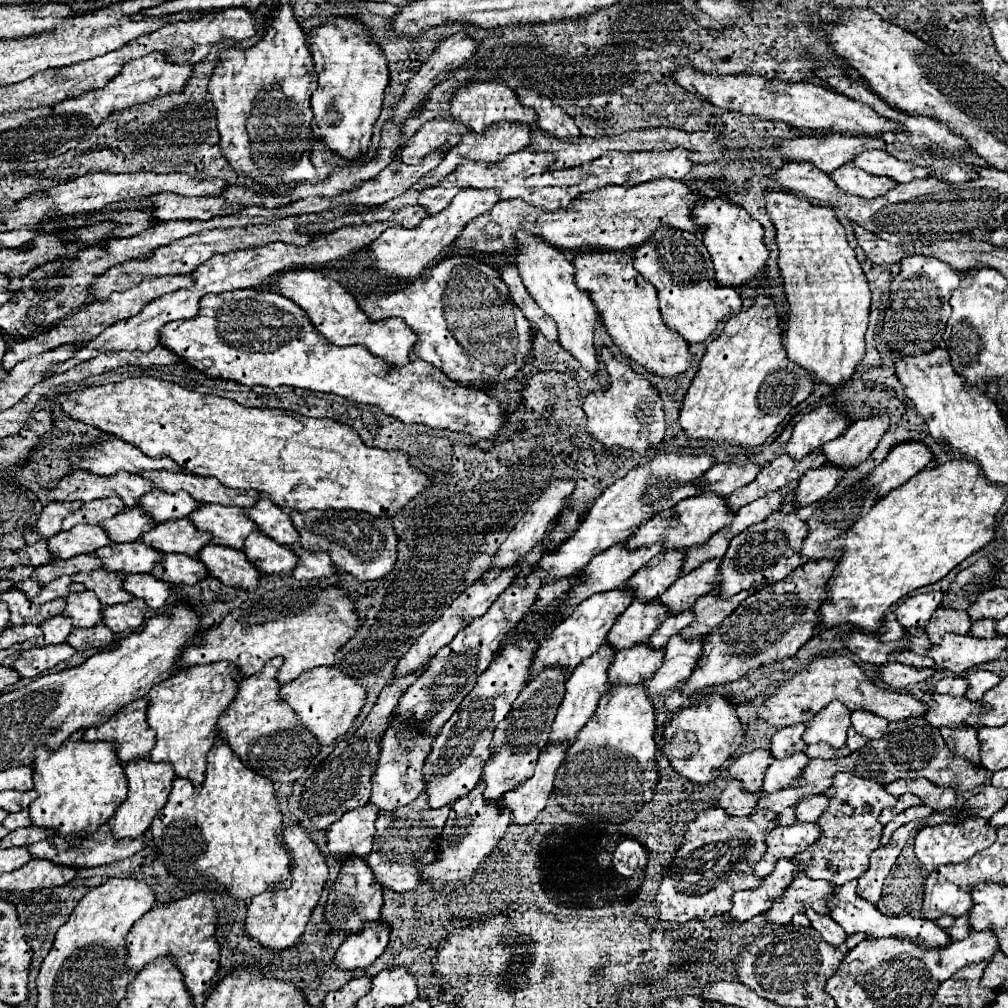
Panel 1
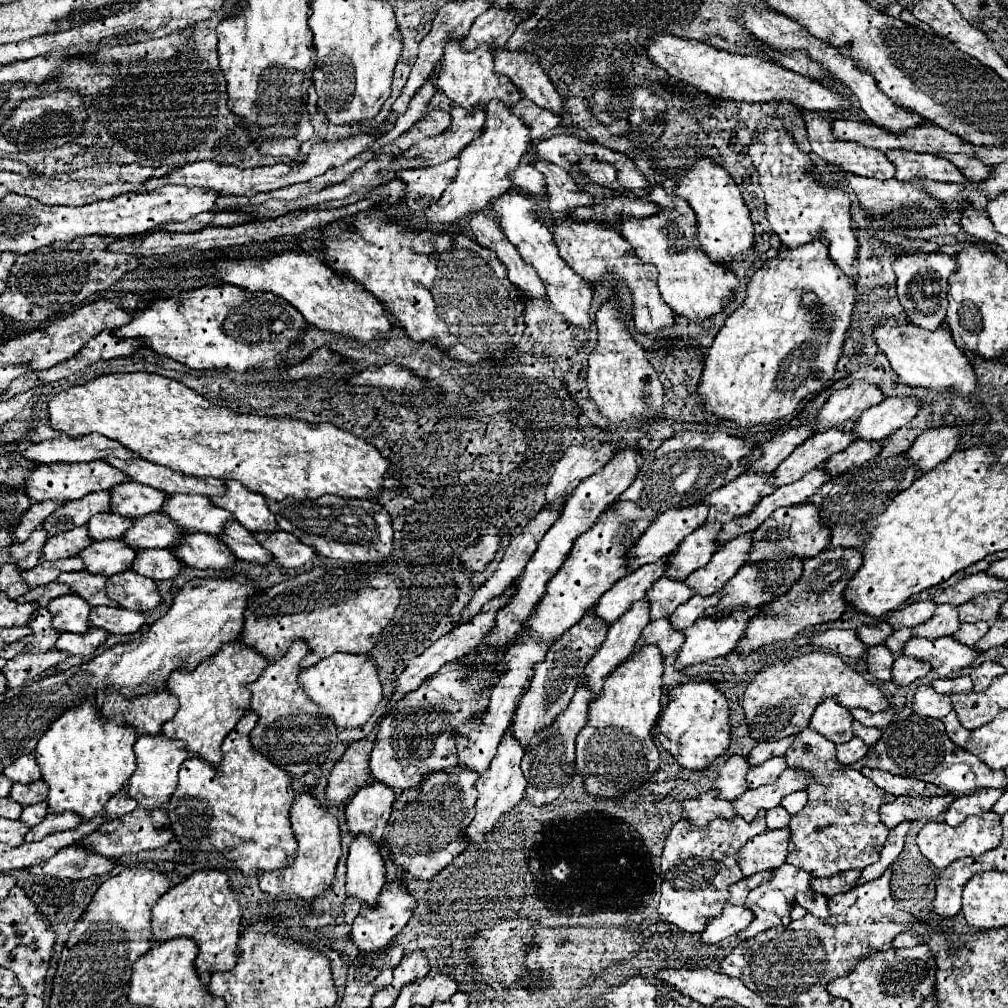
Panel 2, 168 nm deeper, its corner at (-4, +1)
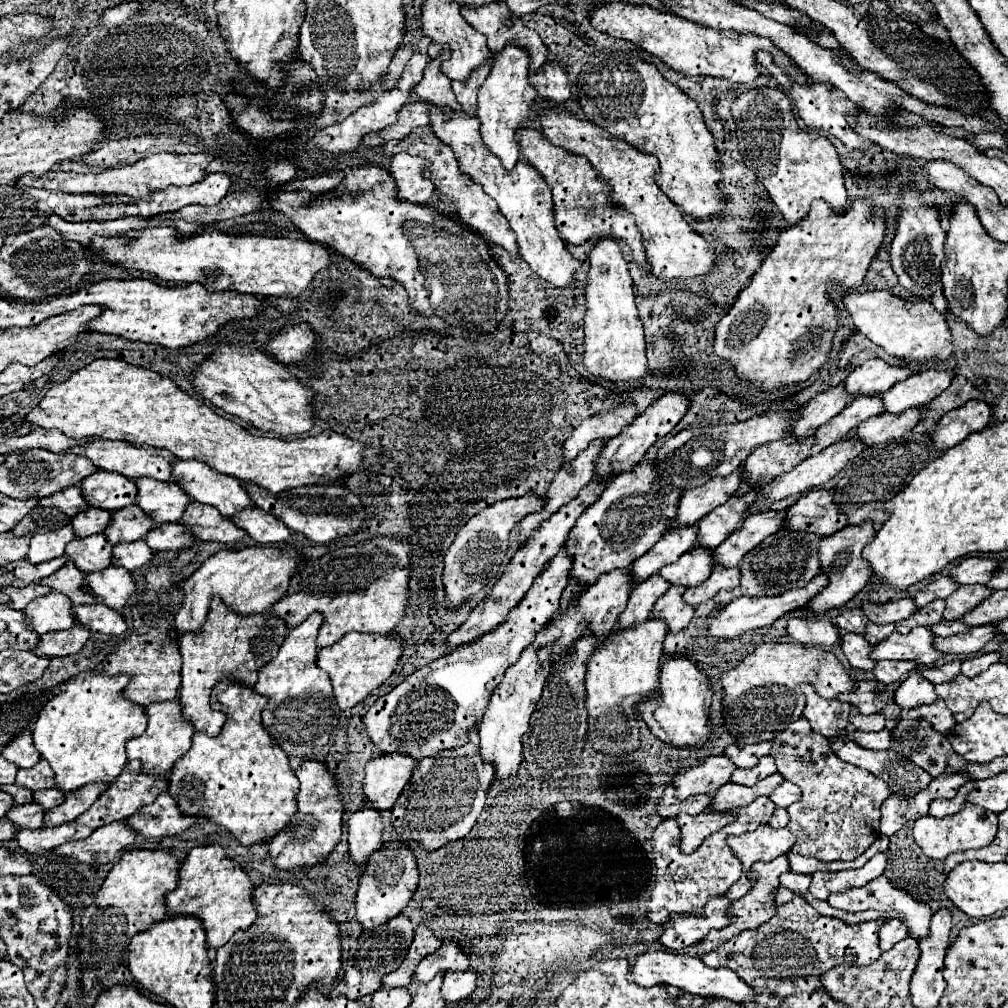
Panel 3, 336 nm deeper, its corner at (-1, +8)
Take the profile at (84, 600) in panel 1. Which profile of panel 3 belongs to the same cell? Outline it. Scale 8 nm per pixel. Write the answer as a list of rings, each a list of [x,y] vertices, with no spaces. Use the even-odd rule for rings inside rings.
[[[49,592],[35,598],[29,608],[25,608],[25,614],[29,616],[29,622],[37,634],[45,634],[49,630],[67,630],[75,624],[71,600],[59,592]]]

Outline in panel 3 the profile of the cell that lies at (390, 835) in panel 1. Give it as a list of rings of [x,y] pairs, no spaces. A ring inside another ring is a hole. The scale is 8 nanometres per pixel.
[[[471,728],[469,742],[465,746],[439,752],[415,766],[413,776],[391,808],[391,826],[397,834],[415,834],[413,840],[423,852],[435,852],[437,848],[461,840],[471,832],[485,806],[491,782],[493,766],[481,760],[477,728]]]

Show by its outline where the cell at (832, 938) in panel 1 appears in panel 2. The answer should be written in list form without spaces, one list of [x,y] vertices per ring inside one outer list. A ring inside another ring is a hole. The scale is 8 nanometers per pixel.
[[[806,891],[806,893],[796,893],[796,903],[802,905],[808,913],[820,917],[820,919],[828,919],[828,905],[826,905],[826,897],[816,893],[816,891]]]

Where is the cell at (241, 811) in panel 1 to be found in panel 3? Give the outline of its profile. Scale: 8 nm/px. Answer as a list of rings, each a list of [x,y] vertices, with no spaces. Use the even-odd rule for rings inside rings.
[[[221,680],[211,692],[211,706],[227,714],[227,722],[221,734],[217,738],[209,738],[207,734],[195,732],[189,752],[175,762],[169,778],[169,794],[175,798],[183,814],[195,818],[203,816],[205,820],[227,828],[245,848],[257,842],[267,842],[277,834],[285,832],[297,812],[295,794],[299,790],[299,780],[291,770],[285,752],[271,740],[271,736],[261,726],[261,710],[265,708],[265,704],[267,698],[253,692],[251,688],[241,688],[241,684],[237,682]]]

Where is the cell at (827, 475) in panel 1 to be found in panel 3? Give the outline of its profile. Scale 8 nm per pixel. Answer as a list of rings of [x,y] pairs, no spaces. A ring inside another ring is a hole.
[[[921,406],[909,408],[899,416],[891,414],[879,414],[869,420],[865,420],[861,426],[857,426],[855,440],[861,440],[865,446],[877,446],[895,438],[901,438],[905,432],[909,432],[919,420],[921,420]]]

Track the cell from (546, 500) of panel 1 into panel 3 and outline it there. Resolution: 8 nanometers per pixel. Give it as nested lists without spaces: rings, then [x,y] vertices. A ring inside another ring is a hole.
[[[625,404],[625,406],[617,406],[615,410],[597,414],[589,420],[581,422],[563,444],[563,460],[571,462],[581,450],[585,450],[595,440],[607,442],[607,440],[615,438],[617,434],[623,432],[625,426],[629,426],[633,422],[635,416],[637,416],[637,410],[633,406]]]

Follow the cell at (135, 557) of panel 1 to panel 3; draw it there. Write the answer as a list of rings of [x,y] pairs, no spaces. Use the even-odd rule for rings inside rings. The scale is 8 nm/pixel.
[[[93,534],[89,538],[75,538],[65,548],[65,554],[85,574],[105,570],[111,564],[111,558],[113,558],[111,552],[113,552],[113,546],[105,540],[105,534]]]

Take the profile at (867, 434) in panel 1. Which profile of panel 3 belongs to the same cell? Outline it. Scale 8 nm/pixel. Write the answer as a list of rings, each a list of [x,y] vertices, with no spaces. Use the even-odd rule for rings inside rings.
[[[935,370],[913,374],[907,380],[897,382],[885,394],[881,394],[883,408],[889,414],[901,414],[907,408],[925,406],[951,384],[951,378],[953,374]]]

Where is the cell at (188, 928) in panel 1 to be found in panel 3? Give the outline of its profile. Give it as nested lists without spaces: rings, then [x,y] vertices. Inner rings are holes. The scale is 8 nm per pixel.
[[[219,844],[213,846],[197,846],[189,852],[179,870],[177,888],[165,894],[167,916],[195,916],[205,928],[207,948],[217,950],[237,930],[249,928],[255,920],[255,906],[251,902],[253,884],[249,876],[225,856]]]

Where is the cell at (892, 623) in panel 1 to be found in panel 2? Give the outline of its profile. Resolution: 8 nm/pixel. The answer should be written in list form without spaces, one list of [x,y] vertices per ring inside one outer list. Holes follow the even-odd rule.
[[[878,621],[874,625],[856,627],[856,635],[864,645],[882,645],[884,639],[892,633],[892,627],[886,621]]]

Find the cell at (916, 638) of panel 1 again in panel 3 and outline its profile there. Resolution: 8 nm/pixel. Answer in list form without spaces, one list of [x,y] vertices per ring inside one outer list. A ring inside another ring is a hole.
[[[869,624],[867,626],[867,632],[865,632],[865,638],[871,642],[871,644],[879,644],[883,642],[889,634],[895,632],[895,624],[885,624],[885,626],[877,626],[877,624]]]

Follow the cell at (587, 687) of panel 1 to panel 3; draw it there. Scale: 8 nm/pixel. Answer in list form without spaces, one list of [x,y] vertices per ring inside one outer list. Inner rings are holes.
[[[653,574],[651,578],[647,578],[645,582],[637,584],[627,600],[627,608],[621,612],[617,624],[615,624],[615,632],[625,630],[625,628],[633,628],[641,622],[645,622],[647,618],[651,618],[651,610],[653,604],[657,600],[657,596],[663,596],[669,590],[671,584],[665,584],[665,580],[661,580],[659,574]]]

